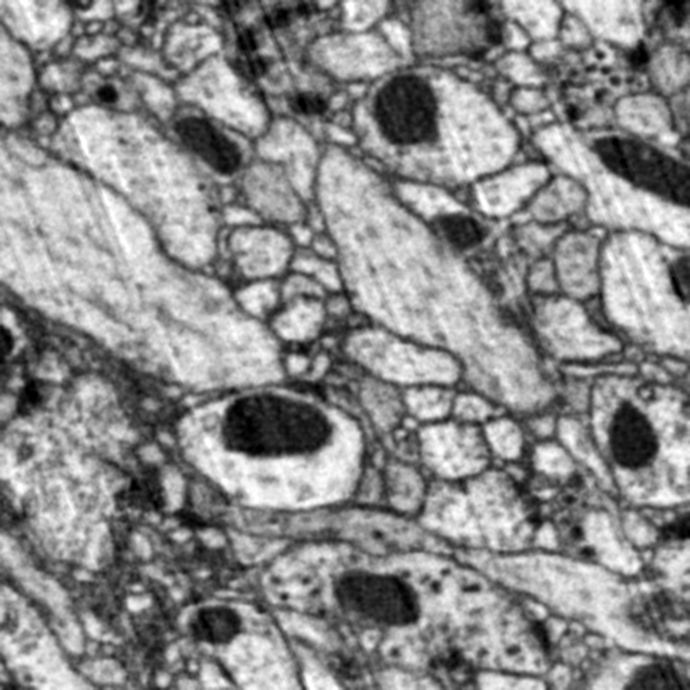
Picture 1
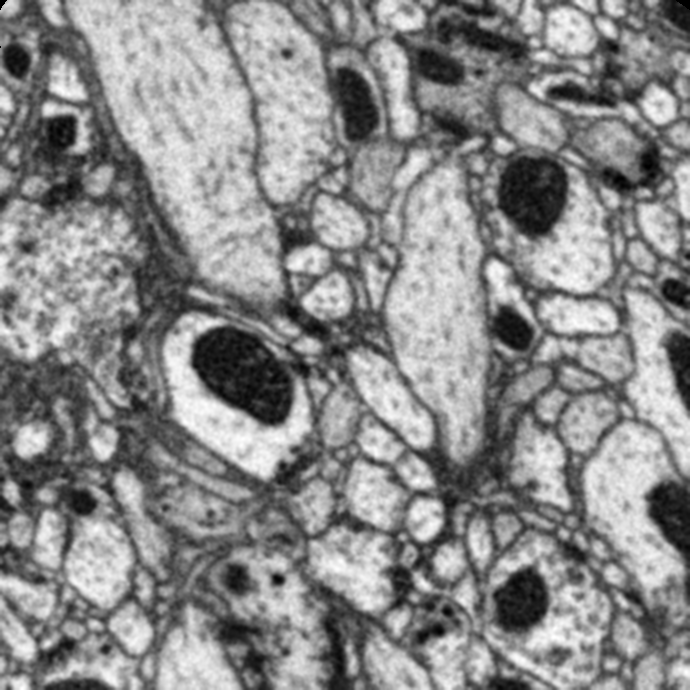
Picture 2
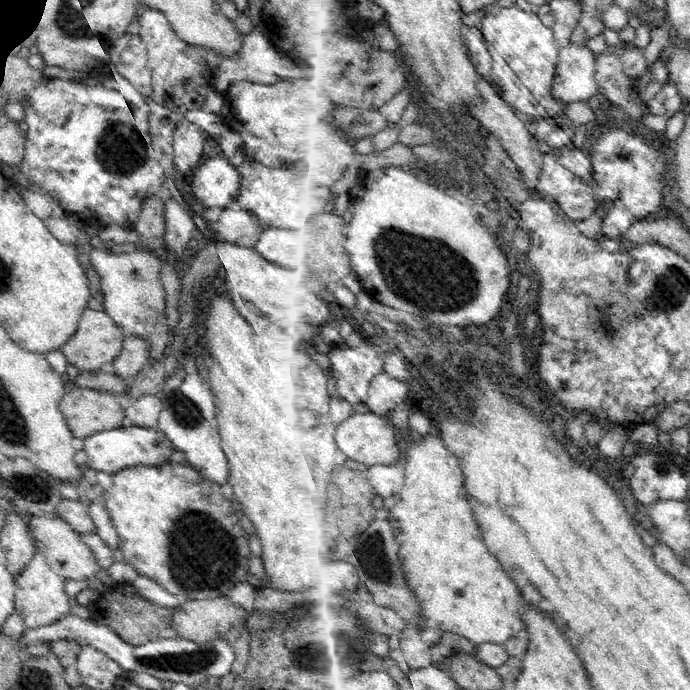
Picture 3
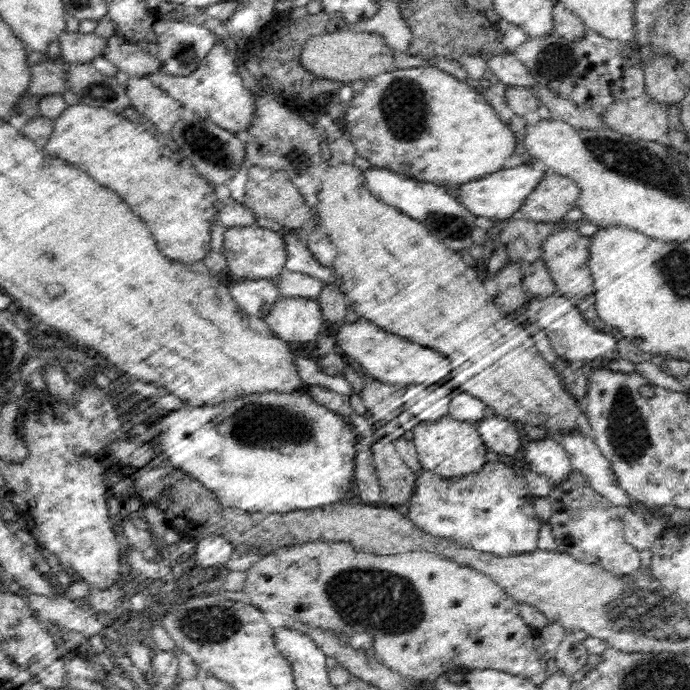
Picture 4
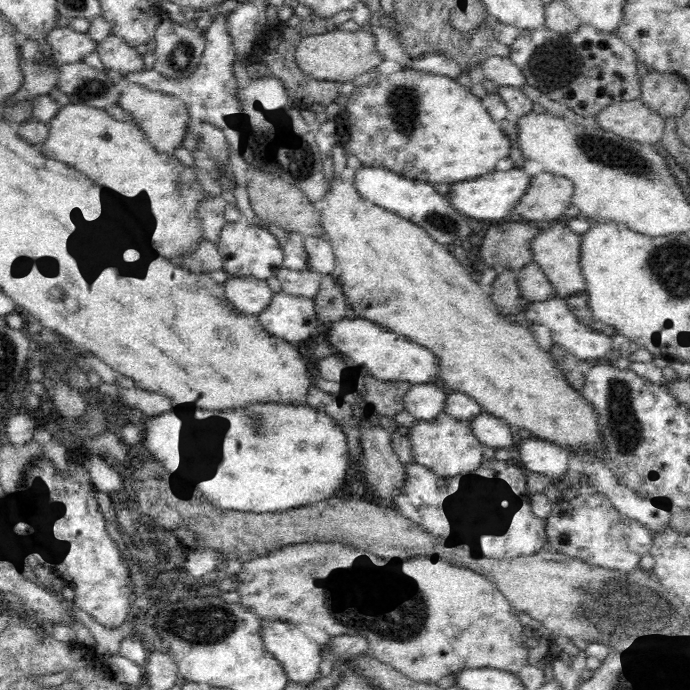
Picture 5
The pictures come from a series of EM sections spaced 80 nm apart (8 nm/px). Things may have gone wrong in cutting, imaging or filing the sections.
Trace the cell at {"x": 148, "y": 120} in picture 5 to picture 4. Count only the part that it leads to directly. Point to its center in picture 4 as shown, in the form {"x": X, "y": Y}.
{"x": 148, "y": 98}

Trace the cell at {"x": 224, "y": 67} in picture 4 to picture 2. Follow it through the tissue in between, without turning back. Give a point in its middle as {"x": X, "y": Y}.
{"x": 389, "y": 57}

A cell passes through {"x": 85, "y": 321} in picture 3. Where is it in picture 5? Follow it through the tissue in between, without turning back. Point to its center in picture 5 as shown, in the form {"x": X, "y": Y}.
{"x": 558, "y": 252}

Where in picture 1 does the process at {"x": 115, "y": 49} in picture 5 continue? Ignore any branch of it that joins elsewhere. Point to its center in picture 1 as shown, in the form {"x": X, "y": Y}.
{"x": 137, "y": 58}

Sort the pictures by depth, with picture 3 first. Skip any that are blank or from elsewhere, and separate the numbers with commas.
3, 2, 1, 4, 5

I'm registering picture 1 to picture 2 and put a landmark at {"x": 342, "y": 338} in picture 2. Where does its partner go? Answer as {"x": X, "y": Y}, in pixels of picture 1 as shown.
{"x": 339, "y": 341}

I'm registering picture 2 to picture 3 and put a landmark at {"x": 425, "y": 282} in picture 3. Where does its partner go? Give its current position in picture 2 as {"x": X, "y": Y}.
{"x": 250, "y": 366}

